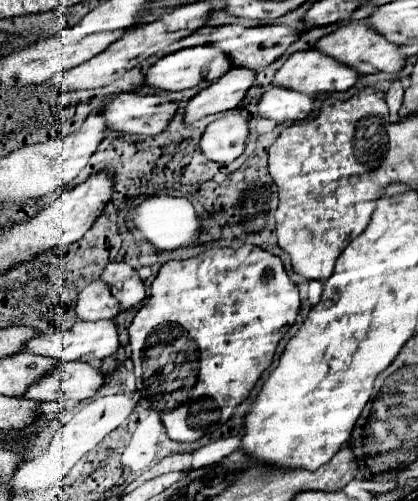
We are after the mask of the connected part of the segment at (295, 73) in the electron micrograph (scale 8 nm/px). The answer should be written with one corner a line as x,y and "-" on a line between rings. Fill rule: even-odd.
301,50
291,54
285,64
275,72
273,86
283,86
283,88
293,88
295,92
303,94
319,94
319,92
343,92
349,90
359,78
359,72
347,68
345,64
317,52
317,50

